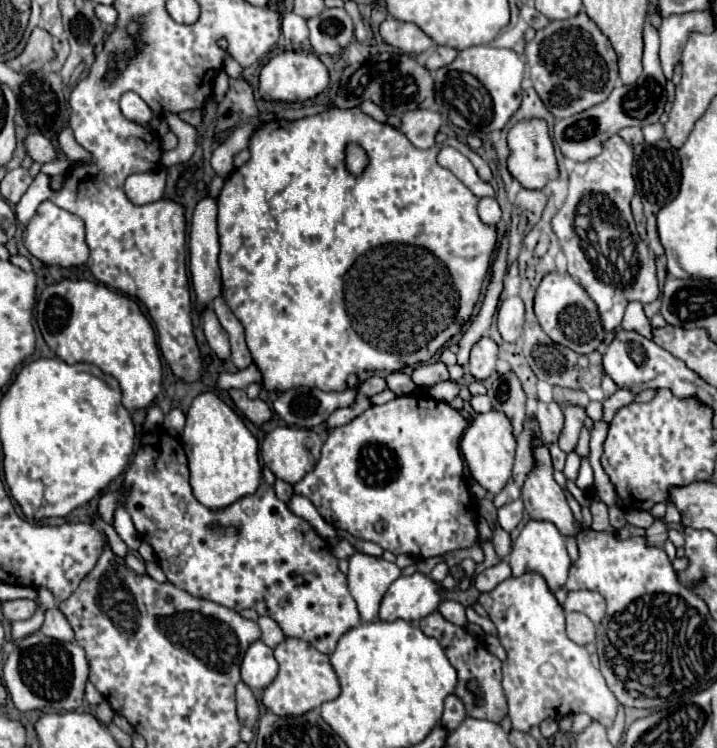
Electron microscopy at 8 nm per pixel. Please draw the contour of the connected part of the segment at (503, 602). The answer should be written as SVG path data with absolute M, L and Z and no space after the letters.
M528 572L520 578L508 578L500 582L492 592L480 594L478 602L488 612L490 620L496 624L498 638L508 654L506 662L502 664L502 674L504 674L502 686L506 690L506 698L510 706L512 728L520 732L530 732L532 726L538 726L546 718L554 720L554 718L562 718L566 714L576 714L576 712L584 712L592 716L596 722L604 726L612 726L616 710L618 710L618 700L606 686L600 670L592 666L590 654L586 652L586 648L574 644L566 636L566 630L564 630L566 612L556 602L554 594L550 592L546 580L540 574Z

